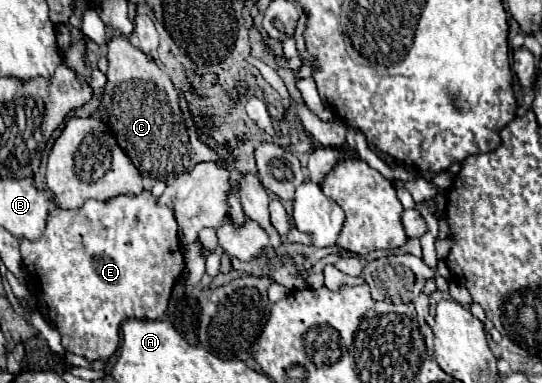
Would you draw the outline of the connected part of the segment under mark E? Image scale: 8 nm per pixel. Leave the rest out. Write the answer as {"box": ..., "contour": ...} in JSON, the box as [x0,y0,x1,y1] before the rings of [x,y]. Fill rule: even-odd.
{"box":[20,191,184,361],"contour":[[[148,191],[136,197],[120,195],[104,203],[88,199],[74,211],[54,209],[38,241],[20,239],[20,255],[28,271],[28,289],[38,303],[38,311],[62,335],[64,351],[90,361],[110,359],[116,353],[120,347],[122,321],[160,319],[168,307],[174,283],[184,271],[184,253],[174,213],[170,207],[158,207],[156,197]]]}

